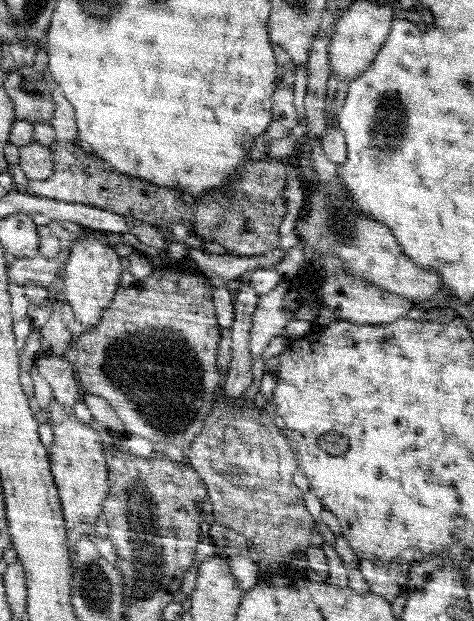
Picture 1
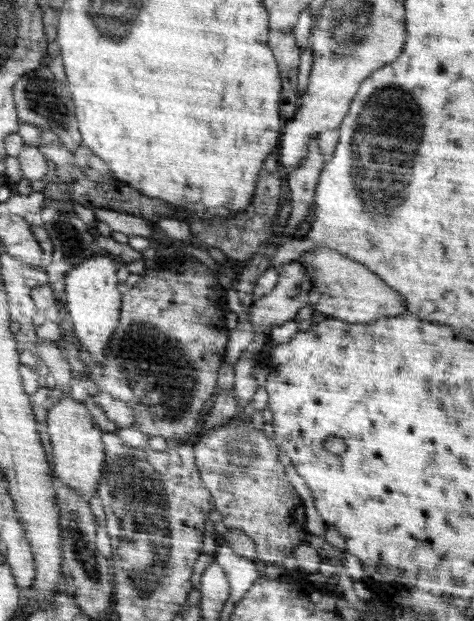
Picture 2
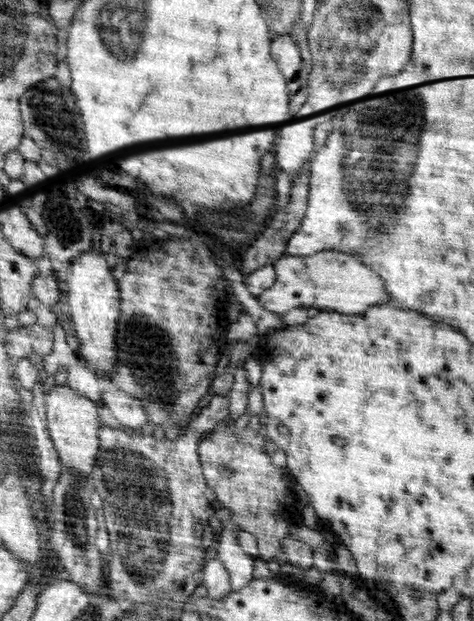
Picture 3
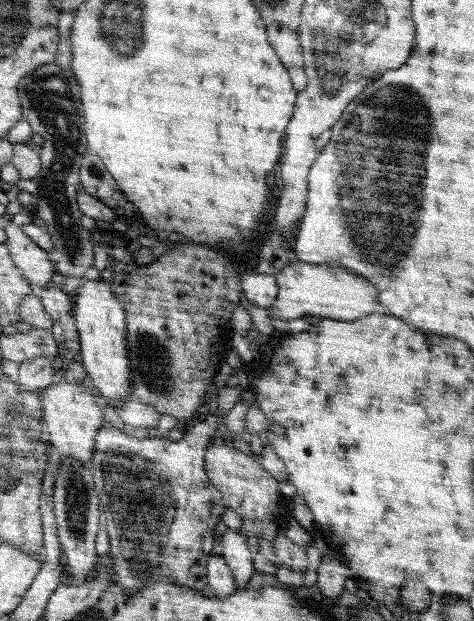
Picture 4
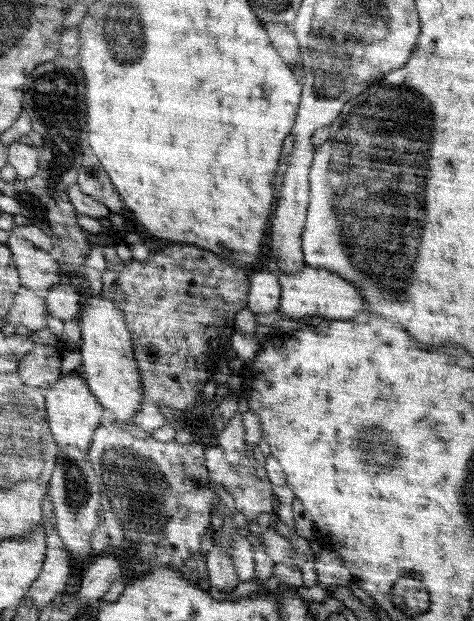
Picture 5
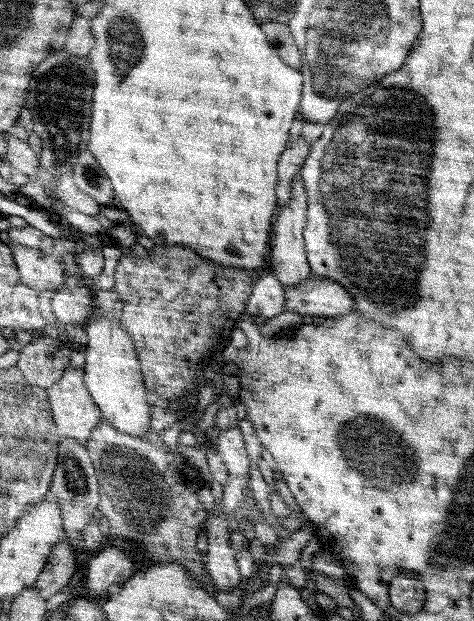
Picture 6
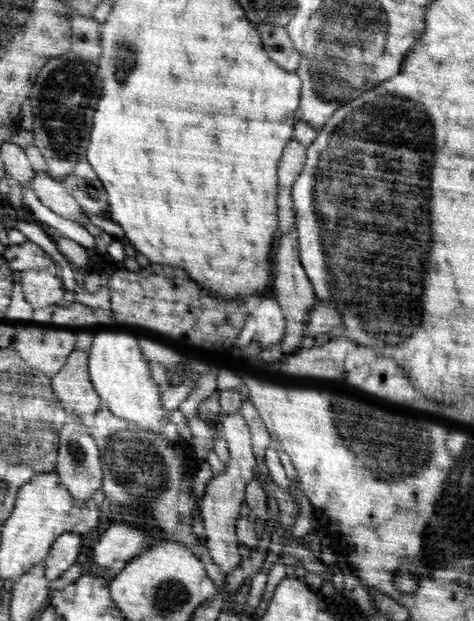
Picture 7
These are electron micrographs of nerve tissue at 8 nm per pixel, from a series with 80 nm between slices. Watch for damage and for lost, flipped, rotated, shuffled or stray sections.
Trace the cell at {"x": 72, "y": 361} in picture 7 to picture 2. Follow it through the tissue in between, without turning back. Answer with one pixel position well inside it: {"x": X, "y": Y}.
{"x": 78, "y": 457}

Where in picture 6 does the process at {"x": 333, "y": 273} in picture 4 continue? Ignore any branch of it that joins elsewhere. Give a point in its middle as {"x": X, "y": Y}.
{"x": 317, "y": 296}

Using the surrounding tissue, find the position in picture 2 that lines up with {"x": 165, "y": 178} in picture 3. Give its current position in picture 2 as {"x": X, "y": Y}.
{"x": 171, "y": 199}

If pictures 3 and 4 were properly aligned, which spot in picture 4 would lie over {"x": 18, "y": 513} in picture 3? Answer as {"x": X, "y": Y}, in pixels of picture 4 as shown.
{"x": 20, "y": 519}

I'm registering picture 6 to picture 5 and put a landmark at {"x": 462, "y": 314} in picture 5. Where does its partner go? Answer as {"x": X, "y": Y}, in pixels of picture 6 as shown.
{"x": 462, "y": 314}

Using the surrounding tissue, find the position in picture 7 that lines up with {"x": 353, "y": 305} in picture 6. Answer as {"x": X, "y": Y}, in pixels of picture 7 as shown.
{"x": 351, "y": 324}

